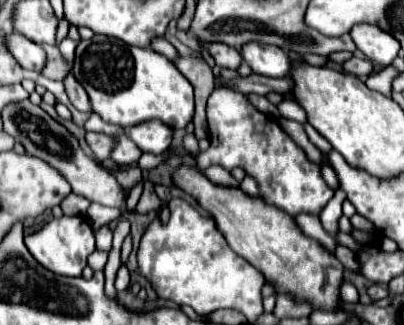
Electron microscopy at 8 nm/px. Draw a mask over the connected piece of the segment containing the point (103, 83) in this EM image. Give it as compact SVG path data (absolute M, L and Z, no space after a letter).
M95 34L91 40L81 40L75 50L75 62L73 62L73 76L77 82L85 88L91 108L95 114L99 114L105 122L117 124L121 128L131 128L135 124L141 124L145 120L161 120L173 130L183 130L187 122L193 118L193 86L191 82L175 68L171 60L167 60L163 54L151 50L151 48L137 48L121 42L119 38L101 36Z

